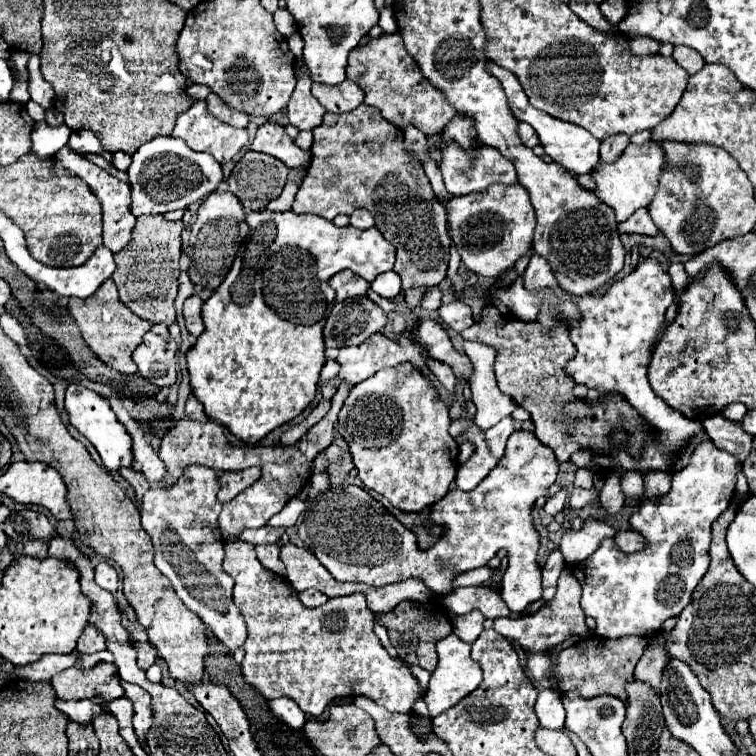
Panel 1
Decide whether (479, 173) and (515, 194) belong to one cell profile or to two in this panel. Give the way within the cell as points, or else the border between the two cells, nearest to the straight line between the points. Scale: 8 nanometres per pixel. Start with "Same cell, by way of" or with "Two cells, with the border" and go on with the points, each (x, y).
Two cells, with the border (451, 196), (467, 195), (468, 193), (473, 193), (474, 191), (478, 192), (487, 189), (488, 185), (493, 185), (496, 183), (516, 184), (519, 182)

